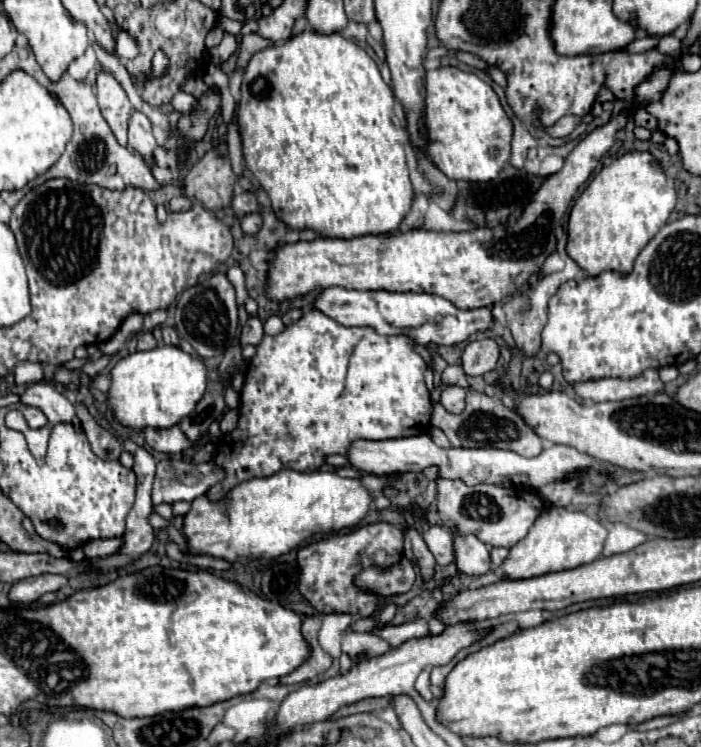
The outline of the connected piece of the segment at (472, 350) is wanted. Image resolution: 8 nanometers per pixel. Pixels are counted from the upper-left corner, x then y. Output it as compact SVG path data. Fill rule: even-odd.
M476 339L470 341L462 353L462 369L468 377L478 377L496 367L500 349L494 343L494 339Z

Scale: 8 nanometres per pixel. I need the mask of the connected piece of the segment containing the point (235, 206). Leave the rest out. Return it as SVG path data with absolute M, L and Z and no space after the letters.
M244 191L244 193L236 195L236 197L232 199L232 211L236 213L236 217L244 217L244 215L248 215L248 213L258 211L256 195L250 193L250 191Z

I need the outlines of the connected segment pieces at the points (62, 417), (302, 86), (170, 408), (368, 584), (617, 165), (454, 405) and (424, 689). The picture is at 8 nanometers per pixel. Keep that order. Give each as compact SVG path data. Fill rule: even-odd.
M48 383L28 385L26 391L20 395L20 401L24 405L32 405L32 407L42 409L50 423L58 423L58 421L76 423L76 425L80 423L80 419L74 413L74 405Z
M306 29L284 45L252 55L242 81L238 131L248 171L270 195L276 217L292 229L294 225L328 225L328 231L346 231L346 237L394 233L410 211L414 191L404 155L406 135L394 115L392 89L382 81L374 59L340 33L324 35Z
M162 345L150 351L136 351L114 365L108 401L114 417L136 431L144 427L166 429L178 425L194 411L196 403L204 397L206 385L208 367L204 359L184 353L180 347Z
M402 559L390 569L364 569L356 585L366 587L368 591L374 591L378 595L396 595L396 593L406 593L414 583L414 567L408 559Z
M630 151L622 157L614 159L610 165L604 165L602 171L588 183L582 195L574 201L568 221L568 255L588 273L598 275L600 271L614 269L620 273L628 273L634 265L636 255L644 249L644 245L662 229L676 207L676 189L666 181L662 167L658 167L656 159L648 151Z
M448 385L448 387L444 387L444 391L440 395L440 403L450 413L462 413L462 409L464 409L464 397L466 397L466 389L456 387L456 385Z
M424 669L418 679L416 679L416 691L420 693L420 697L426 701L426 703L432 703L432 701L438 701L434 697L434 693L430 691L430 669Z

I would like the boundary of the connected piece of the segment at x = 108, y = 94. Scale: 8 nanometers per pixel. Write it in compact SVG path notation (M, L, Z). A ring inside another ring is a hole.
M110 71L98 73L98 103L104 119L108 121L112 133L116 135L118 143L126 147L126 131L128 131L128 117L132 113L132 103L128 101L122 85Z

